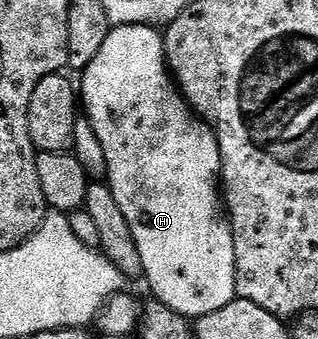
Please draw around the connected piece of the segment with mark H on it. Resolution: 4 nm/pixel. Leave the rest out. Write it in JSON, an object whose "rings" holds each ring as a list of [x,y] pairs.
{"rings":[[[146,24],[134,26],[113,27],[112,33],[106,38],[102,50],[94,57],[94,62],[82,73],[82,108],[86,111],[86,118],[94,126],[94,134],[98,134],[102,142],[102,150],[106,153],[108,175],[106,183],[114,190],[114,202],[122,210],[122,218],[130,225],[130,234],[134,234],[134,242],[138,246],[138,254],[142,258],[144,267],[143,279],[148,280],[148,288],[153,292],[159,303],[165,304],[180,316],[199,318],[206,314],[214,314],[214,310],[222,310],[236,295],[236,259],[234,258],[234,238],[232,226],[226,215],[225,205],[222,203],[222,169],[220,166],[220,147],[216,141],[216,133],[209,124],[204,123],[188,106],[187,100],[176,87],[164,59],[164,37],[157,29]]]}

